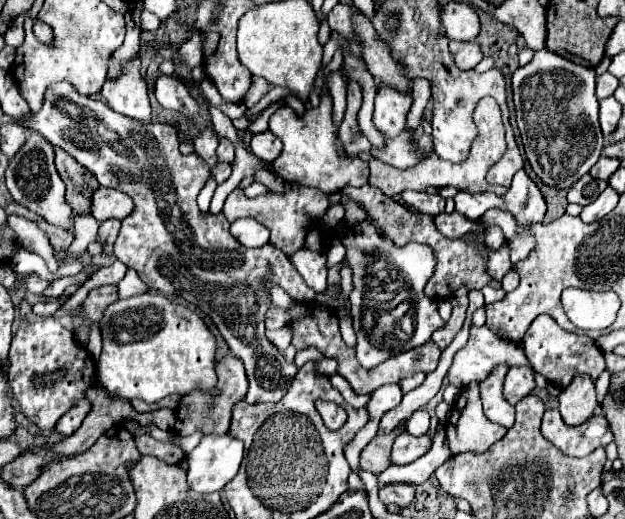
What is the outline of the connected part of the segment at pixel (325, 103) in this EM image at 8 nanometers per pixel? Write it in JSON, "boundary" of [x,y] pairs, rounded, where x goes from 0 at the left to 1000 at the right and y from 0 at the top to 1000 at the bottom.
{"boundary":[[[517,185],[507,208],[491,212],[482,227],[462,208],[450,204],[430,227],[430,250],[453,274],[453,293],[430,316],[430,328],[456,351],[475,351],[520,372],[544,368],[552,358],[574,362],[590,351],[590,316],[574,304],[542,304],[536,293],[536,247],[530,235],[530,189]]]}

